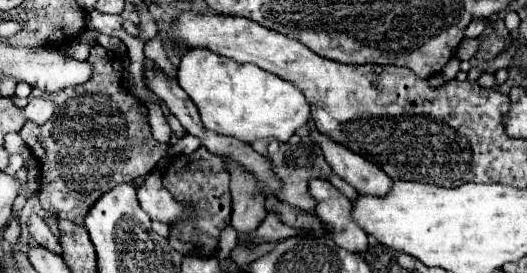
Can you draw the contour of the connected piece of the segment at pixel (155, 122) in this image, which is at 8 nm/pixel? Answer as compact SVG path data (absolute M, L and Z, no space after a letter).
M145 100L148 109L148 121L151 127L152 135L160 143L168 144L172 130L166 121L164 113L156 103Z

